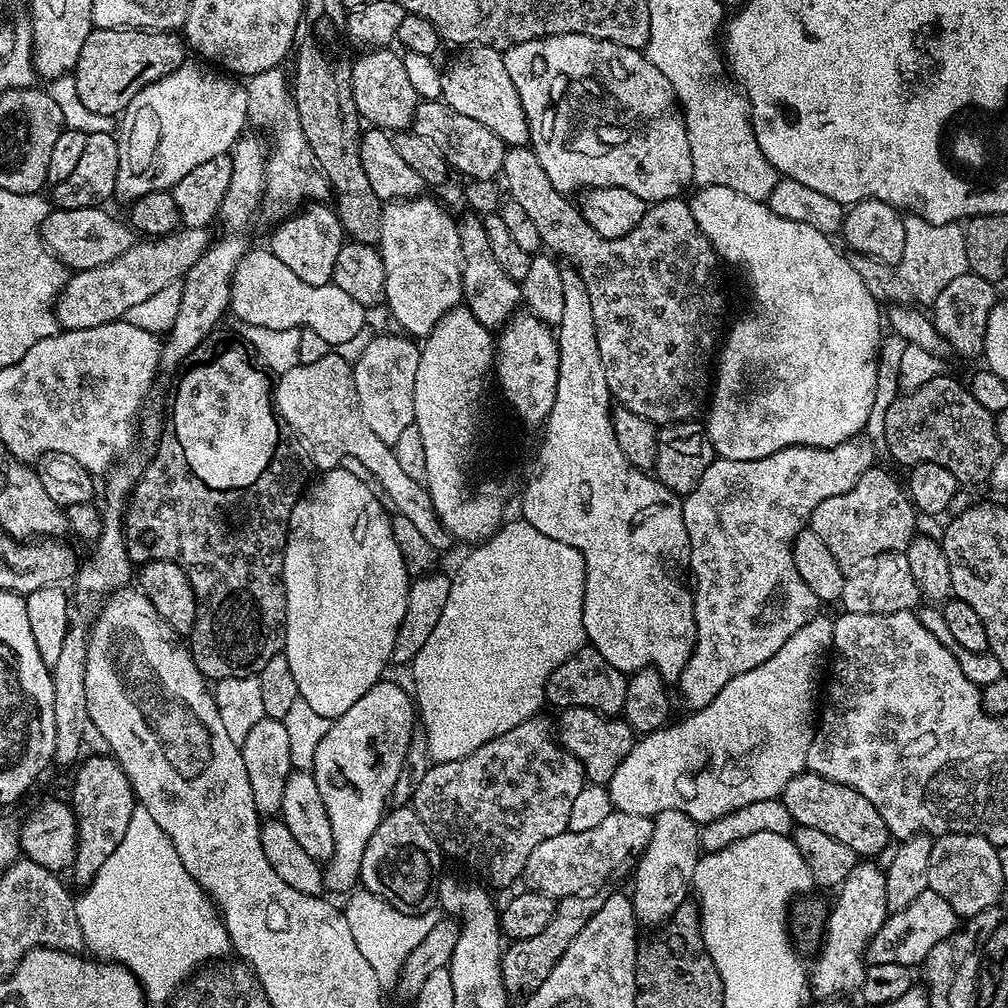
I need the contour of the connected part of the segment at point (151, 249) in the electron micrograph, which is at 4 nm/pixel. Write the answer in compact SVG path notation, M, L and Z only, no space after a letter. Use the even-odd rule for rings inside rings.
M181 227L167 236L144 238L133 243L132 248L114 258L114 262L81 272L73 271L54 305L57 325L64 330L82 330L125 319L127 311L138 302L153 297L164 286L183 281L190 266L194 266L207 250L208 234L208 228Z

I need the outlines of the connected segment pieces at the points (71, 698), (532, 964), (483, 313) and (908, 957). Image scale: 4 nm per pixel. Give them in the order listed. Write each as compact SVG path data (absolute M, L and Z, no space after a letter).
M70 626L63 639L61 655L52 667L54 682L54 722L55 722L55 758L57 765L75 765L83 751L83 731L91 724L89 711L86 709L85 672L88 661L88 638L91 629Z
M600 894L561 896L556 900L554 918L550 918L550 922L545 928L538 934L534 934L534 938L511 941L503 949L500 958L502 982L509 997L527 997L535 992L538 986L542 986L542 982L548 977L550 970L554 970L554 966L562 958L562 954L566 954L566 950L570 950L570 942L574 942L574 938L578 938L582 926L586 926L586 922L590 922L590 918L594 918L594 914L598 914L603 901L604 896Z
M468 214L464 221L462 219L459 221L458 227L460 229L460 277L464 291L463 303L474 314L474 318L482 322L482 326L486 326L489 330L499 330L512 319L521 303L521 285L512 280L510 274L502 270L502 266L498 266L498 258L494 258L494 250L490 250L490 238L486 238L486 226L479 215Z
M932 888L926 889L910 906L906 906L901 912L894 912L885 920L883 926L874 934L874 938L868 943L866 960L868 964L881 964L882 962L898 962L909 966L923 965L924 959L950 934L954 934L958 927L958 917L950 908L949 902Z

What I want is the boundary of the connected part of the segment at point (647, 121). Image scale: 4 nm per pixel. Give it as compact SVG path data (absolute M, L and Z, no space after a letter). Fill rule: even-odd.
M558 34L557 36L543 36L540 40L531 40L515 44L513 48L503 53L507 73L513 79L514 86L525 108L529 122L530 147L536 153L538 162L542 162L542 170L546 170L546 178L554 186L554 190L565 194L579 193L581 190L594 188L625 188L636 193L637 196L648 202L670 200L681 195L680 192L687 184L693 183L692 159L690 158L690 138L684 125L682 109L676 99L676 91L670 86L666 74L658 70L638 48L618 46L609 40L599 40L586 34Z

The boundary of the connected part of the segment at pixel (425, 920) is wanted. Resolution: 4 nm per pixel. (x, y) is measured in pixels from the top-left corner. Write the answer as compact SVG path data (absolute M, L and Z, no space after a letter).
M363 890L353 891L348 898L348 905L343 905L342 911L350 926L350 934L354 934L354 942L358 942L358 950L362 950L363 958L373 967L380 986L386 990L393 989L400 978L406 958L444 918L443 913L433 908L419 916L411 916Z

